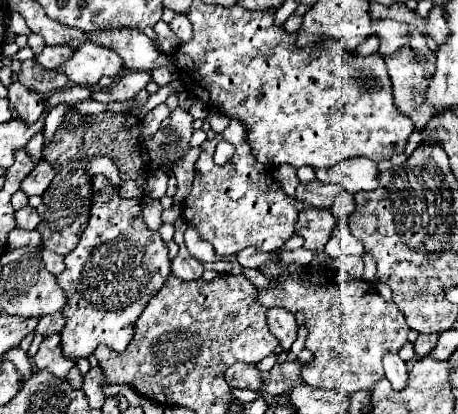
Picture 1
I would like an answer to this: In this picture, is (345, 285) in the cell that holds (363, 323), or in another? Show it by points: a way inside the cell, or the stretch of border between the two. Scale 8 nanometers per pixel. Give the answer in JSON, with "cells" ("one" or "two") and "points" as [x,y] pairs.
{"cells":"one","points":[[348,303]]}

